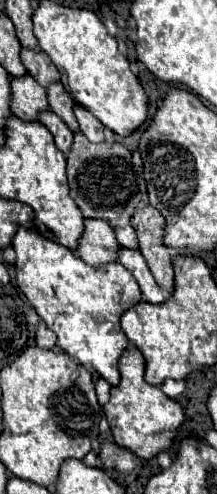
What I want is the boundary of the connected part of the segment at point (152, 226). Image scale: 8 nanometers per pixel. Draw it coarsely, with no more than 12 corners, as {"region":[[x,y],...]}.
{"region":[[145,206],[131,224],[157,284],[173,292],[173,262],[163,216]]}

